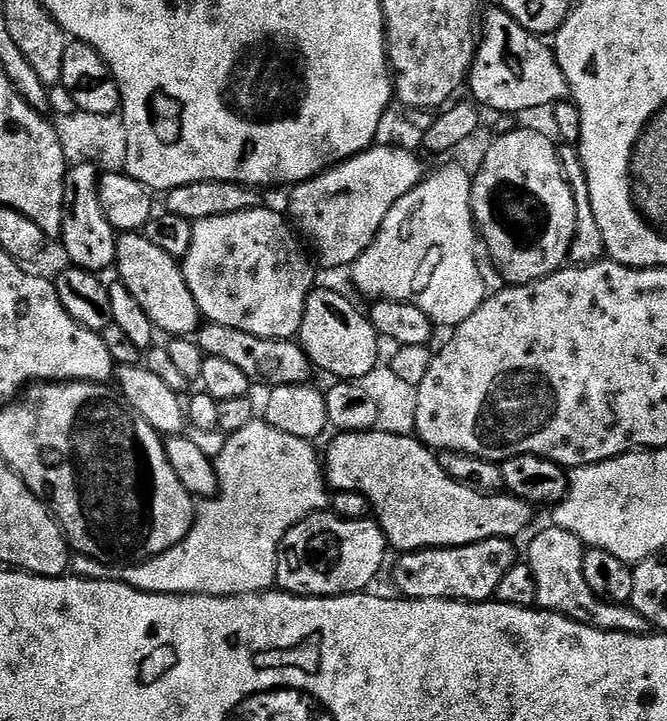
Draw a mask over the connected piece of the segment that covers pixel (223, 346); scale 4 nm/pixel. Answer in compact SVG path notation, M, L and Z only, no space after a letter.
M207 322L201 323L200 327L196 329L194 339L205 356L223 358L226 362L233 363L234 366L238 366L238 370L242 370L242 374L246 374L246 378L253 384L264 384L277 388L291 384L307 384L314 376L314 365L296 340L263 340L254 334L246 334L246 330L234 330L234 326Z

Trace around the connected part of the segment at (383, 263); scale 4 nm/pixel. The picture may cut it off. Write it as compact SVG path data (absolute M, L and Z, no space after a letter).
M448 162L445 168L426 175L416 188L394 203L372 244L351 264L352 280L364 296L413 304L432 319L433 325L454 330L485 299L480 292L480 275L472 264L472 243L477 239L476 221L472 219L472 177L460 165Z

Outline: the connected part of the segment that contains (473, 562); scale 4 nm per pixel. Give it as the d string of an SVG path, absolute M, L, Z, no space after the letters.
M490 538L482 542L474 542L457 548L420 548L416 552L405 552L400 561L392 568L392 580L401 597L409 600L462 600L469 604L479 604L493 599L498 590L498 582L516 563L515 543L502 538Z

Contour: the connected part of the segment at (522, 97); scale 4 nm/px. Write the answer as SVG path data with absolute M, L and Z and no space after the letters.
M493 6L486 12L478 28L476 57L466 81L467 91L472 91L471 99L485 109L493 108L496 114L517 114L530 107L555 106L567 101L570 89L566 74L562 74L556 61L555 51L549 45L547 48L539 35L527 32L503 8Z

